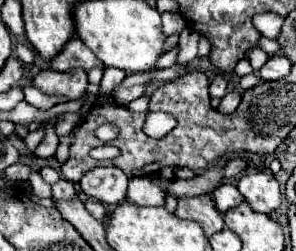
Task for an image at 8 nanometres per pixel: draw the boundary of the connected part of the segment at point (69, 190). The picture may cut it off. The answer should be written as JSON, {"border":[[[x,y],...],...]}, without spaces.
{"border":[[[61,178],[59,182],[53,184],[53,198],[75,198],[77,196],[77,190],[71,182],[67,182],[65,178]]]}

